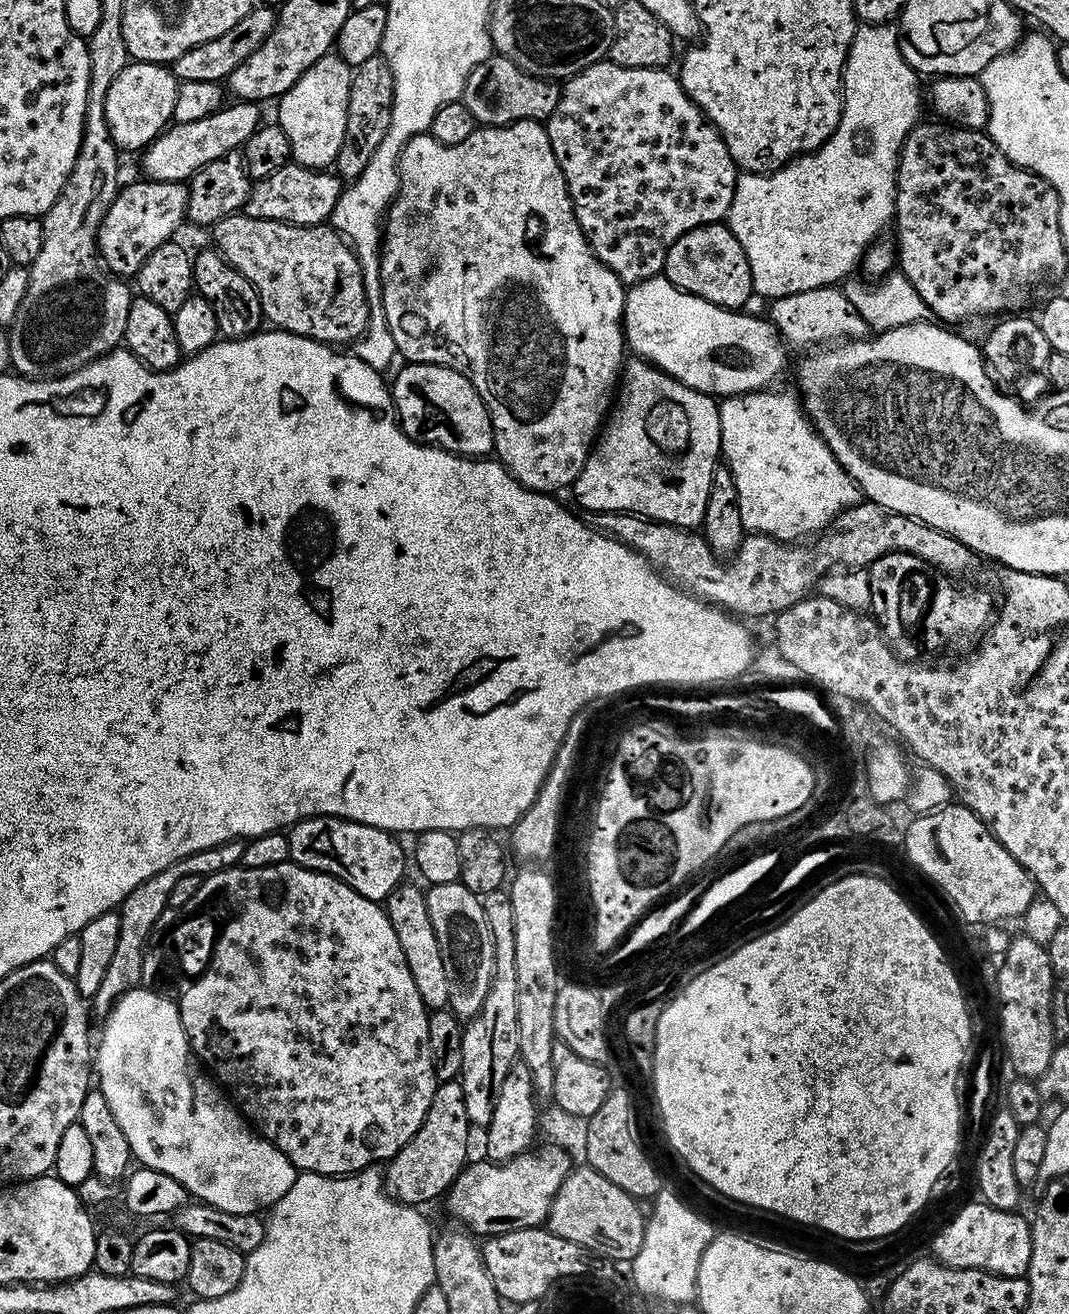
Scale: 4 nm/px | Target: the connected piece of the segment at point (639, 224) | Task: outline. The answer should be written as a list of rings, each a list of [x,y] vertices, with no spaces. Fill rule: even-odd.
[[[615,62],[607,63],[596,64],[593,68],[585,67],[579,75],[572,78],[564,92],[564,116],[554,117],[552,128],[550,124],[552,146],[558,150],[560,165],[568,180],[568,193],[572,195],[576,221],[580,223],[584,239],[588,241],[596,259],[615,273],[623,285],[638,286],[663,275],[673,287],[692,294],[696,286],[696,272],[700,272],[700,260],[704,260],[704,256],[708,256],[708,252],[712,252],[716,244],[684,244],[684,240],[692,240],[692,236],[700,236],[700,232],[724,232],[728,240],[738,239],[727,222],[735,200],[739,167],[717,128],[697,107],[695,99],[684,91],[683,83],[671,76],[671,71],[658,68],[622,68]]]

